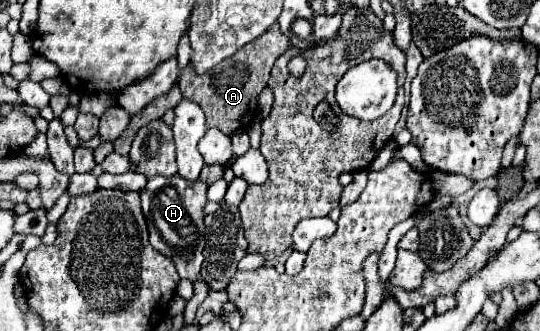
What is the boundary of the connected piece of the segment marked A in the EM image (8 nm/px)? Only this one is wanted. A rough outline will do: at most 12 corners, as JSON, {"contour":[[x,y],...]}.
{"contour":[[278,24],[204,74],[180,72],[184,98],[232,136],[256,112],[290,42]]}

